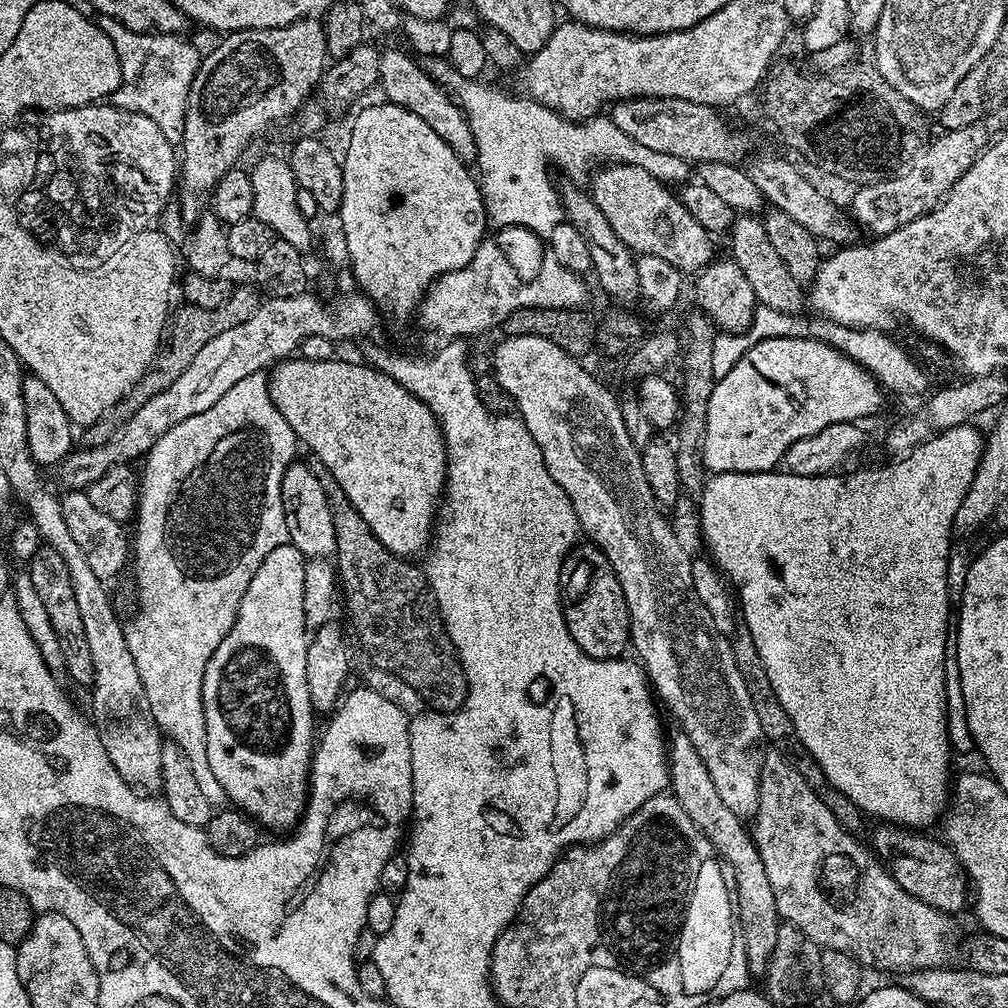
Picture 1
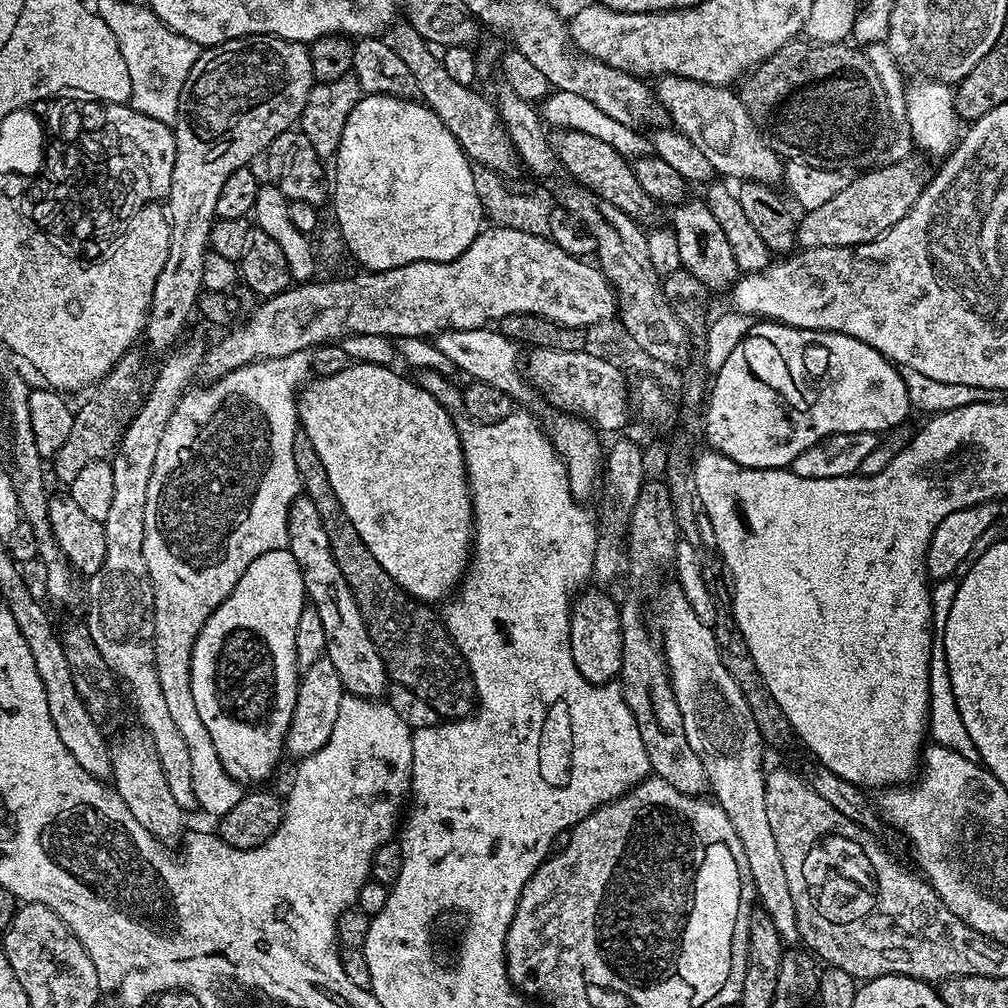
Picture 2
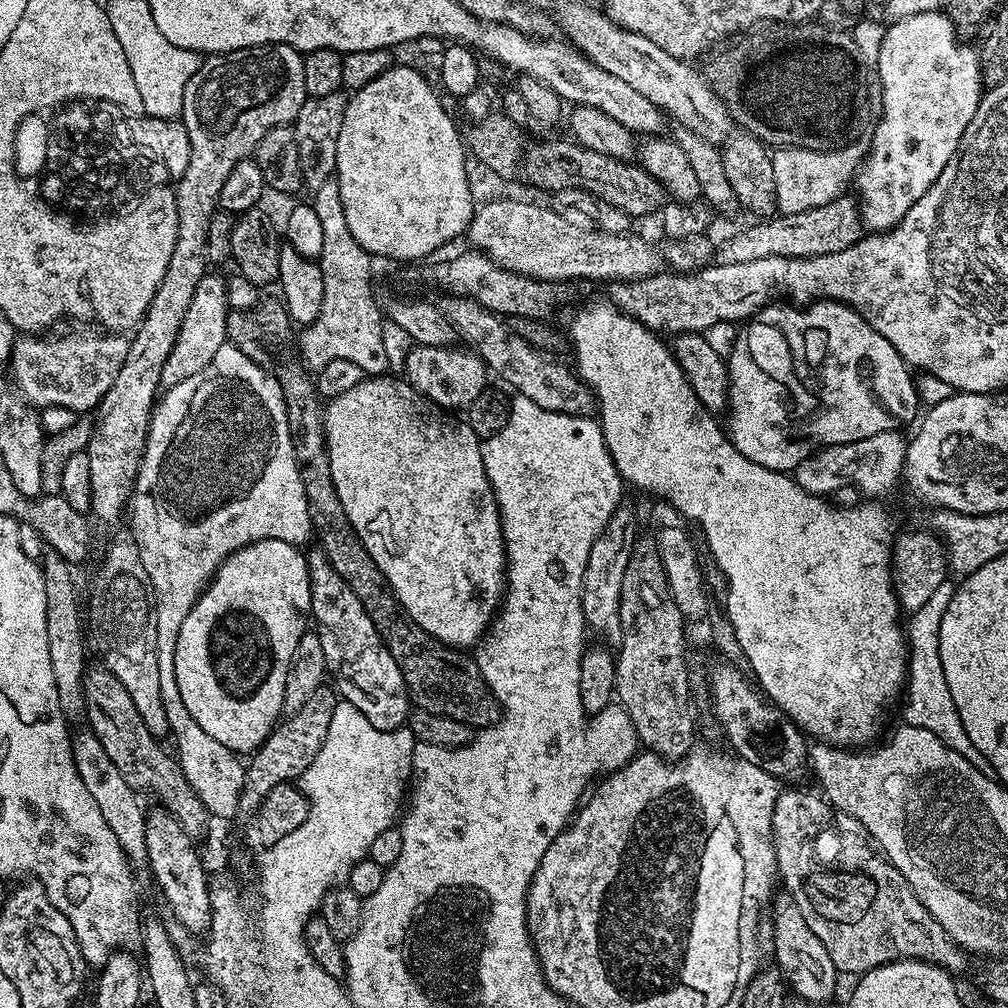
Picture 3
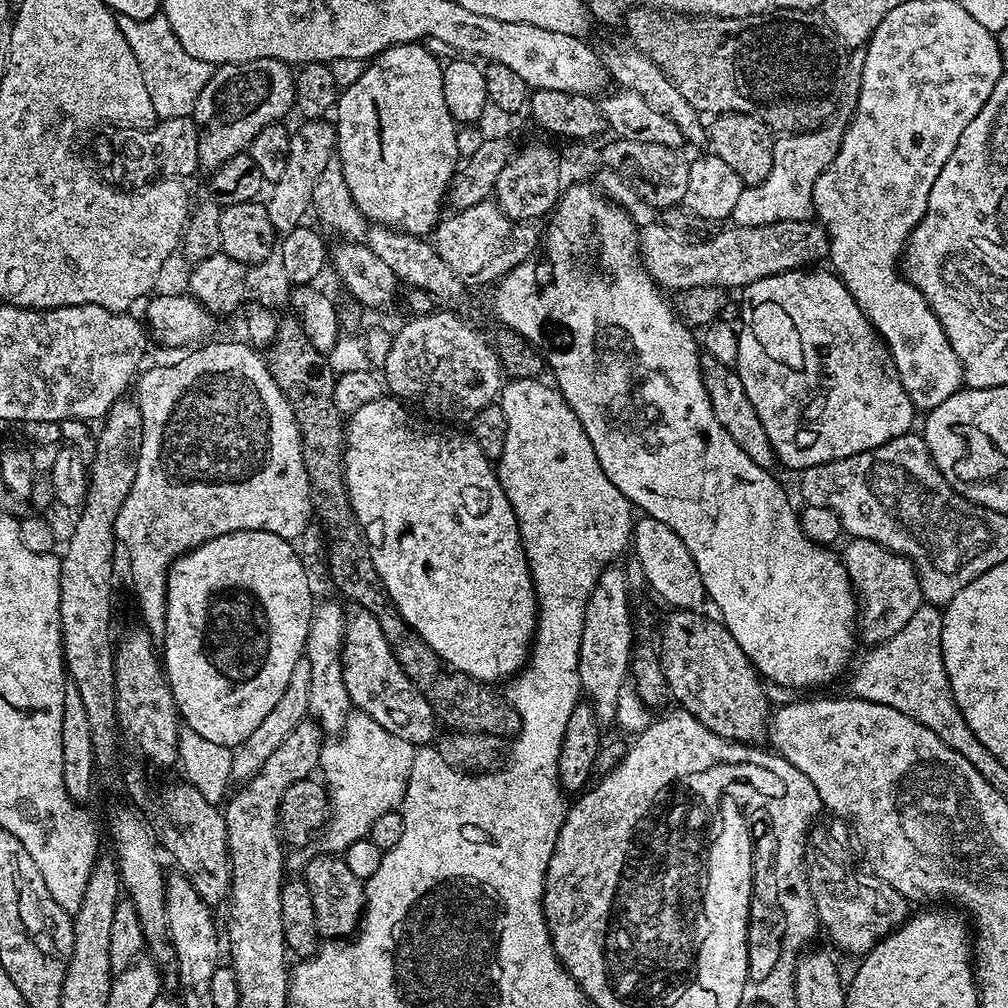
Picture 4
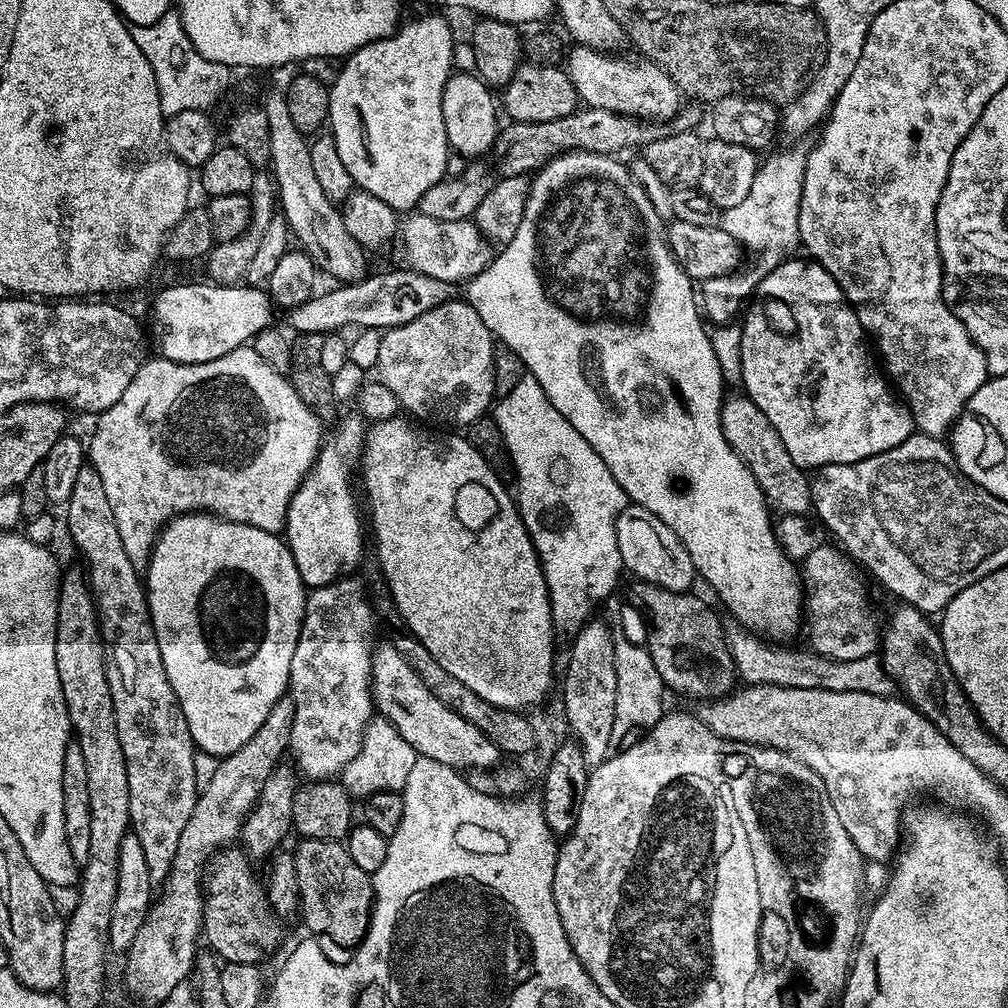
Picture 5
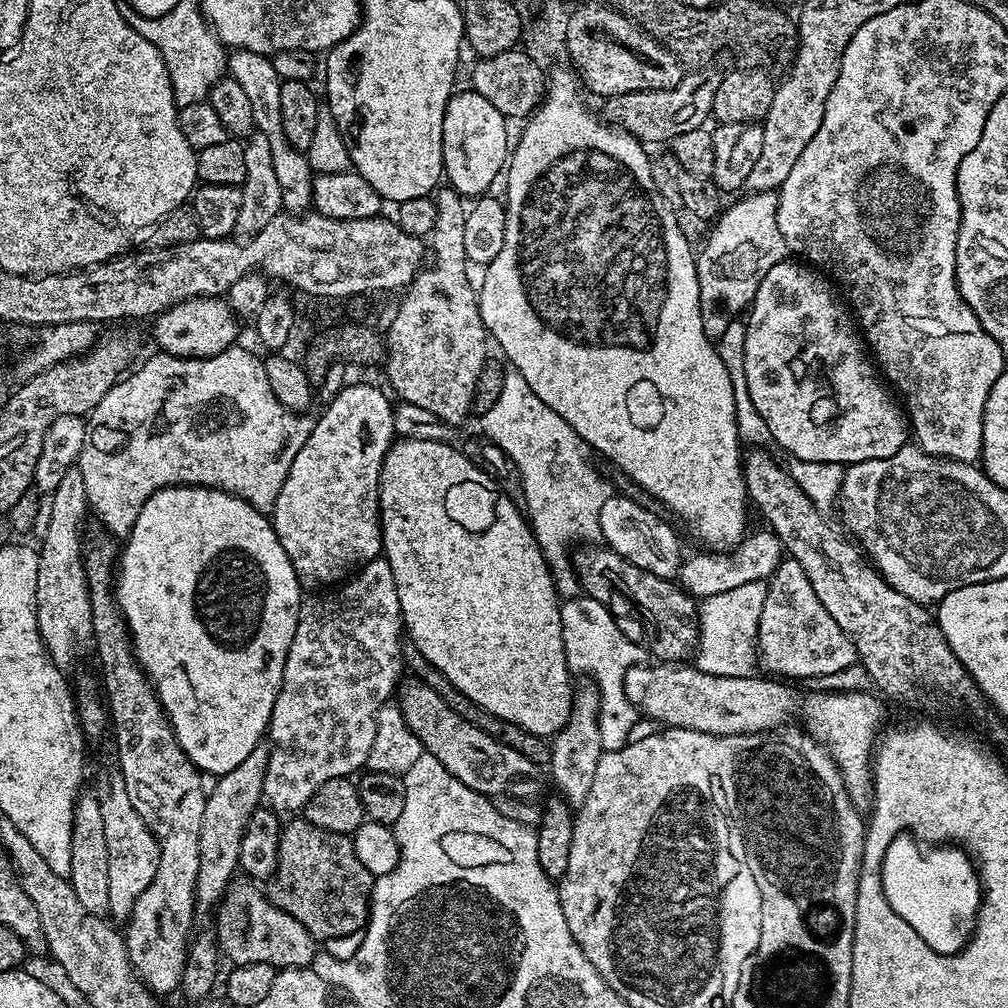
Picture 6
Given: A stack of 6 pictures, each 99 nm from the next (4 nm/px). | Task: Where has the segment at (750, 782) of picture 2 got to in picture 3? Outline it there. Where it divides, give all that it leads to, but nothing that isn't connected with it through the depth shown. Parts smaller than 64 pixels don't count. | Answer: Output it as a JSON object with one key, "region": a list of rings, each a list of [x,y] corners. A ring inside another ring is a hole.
{"region":[[[787,894],[777,895],[775,897],[774,903],[770,909],[770,915],[772,917],[772,926],[770,929],[770,935],[772,935],[772,948],[770,944],[770,952],[773,952],[776,955],[776,960],[774,960],[775,967],[780,969],[780,975],[786,981],[787,987],[792,988],[801,996],[804,1000],[809,1000],[812,1004],[824,1004],[832,995],[836,992],[836,979],[838,979],[838,973],[834,962],[830,962],[830,954],[826,954],[826,946],[822,946],[822,941],[814,935],[814,930],[810,930],[810,926],[806,926],[806,918],[802,918],[802,909],[798,907],[798,902],[794,902],[794,898]]]}

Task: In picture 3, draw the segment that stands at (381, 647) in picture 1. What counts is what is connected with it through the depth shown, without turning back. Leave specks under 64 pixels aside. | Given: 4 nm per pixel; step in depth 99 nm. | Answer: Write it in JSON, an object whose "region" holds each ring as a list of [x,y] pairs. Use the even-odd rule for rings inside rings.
{"region":[[[300,362],[295,364],[280,364],[274,368],[274,375],[282,390],[282,398],[286,406],[286,422],[290,426],[290,442],[294,450],[296,465],[302,478],[302,486],[306,494],[306,506],[312,519],[312,530],[318,546],[323,549],[326,558],[330,558],[330,566],[342,574],[342,582],[354,590],[354,595],[358,597],[358,602],[362,602],[362,610],[370,614],[370,622],[374,622],[374,630],[382,638],[386,650],[398,662],[398,670],[402,670],[402,678],[408,687],[408,695],[411,703],[421,712],[438,714],[446,718],[454,718],[458,722],[468,724],[473,730],[481,728],[492,728],[502,715],[500,703],[494,698],[490,686],[486,686],[486,678],[482,678],[480,668],[476,665],[475,659],[467,651],[457,650],[449,644],[443,644],[441,640],[435,640],[422,626],[418,626],[411,618],[404,613],[398,598],[392,593],[392,588],[388,584],[387,578],[378,570],[374,558],[362,546],[350,518],[346,518],[346,510],[342,510],[342,502],[338,498],[338,490],[334,486],[334,474],[330,474],[330,454],[326,450],[324,441],[324,404],[319,392],[316,391],[316,381],[313,373]]]}

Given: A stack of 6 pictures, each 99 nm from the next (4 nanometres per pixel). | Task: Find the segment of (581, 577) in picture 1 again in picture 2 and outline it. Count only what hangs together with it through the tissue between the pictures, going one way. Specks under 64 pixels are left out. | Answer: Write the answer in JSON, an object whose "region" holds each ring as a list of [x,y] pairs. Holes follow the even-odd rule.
{"region":[[[599,587],[589,592],[581,591],[572,601],[572,617],[570,618],[570,654],[574,654],[574,666],[578,666],[578,674],[586,678],[588,684],[610,684],[619,677],[622,666],[622,622],[620,621],[620,604],[612,601]]]}

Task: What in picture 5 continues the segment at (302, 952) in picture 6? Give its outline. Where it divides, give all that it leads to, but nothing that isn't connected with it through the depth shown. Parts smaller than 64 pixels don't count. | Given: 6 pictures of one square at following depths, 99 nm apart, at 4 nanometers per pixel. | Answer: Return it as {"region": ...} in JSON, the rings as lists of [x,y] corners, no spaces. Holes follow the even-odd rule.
{"region":[[[229,846],[221,848],[215,856],[211,857],[210,867],[206,872],[204,885],[204,931],[203,939],[208,940],[208,944],[213,953],[221,961],[233,964],[234,962],[246,962],[247,964],[260,964],[263,956],[268,956],[280,944],[280,939],[284,936],[285,925],[279,916],[272,912],[272,907],[268,905],[268,897],[265,889],[256,882],[252,874],[249,857],[243,847]]]}

